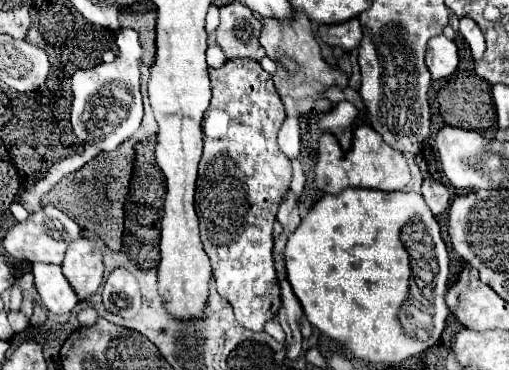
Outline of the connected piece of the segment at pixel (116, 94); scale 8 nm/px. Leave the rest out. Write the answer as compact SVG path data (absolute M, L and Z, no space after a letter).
M129 28L119 30L117 46L119 46L119 56L113 60L113 64L99 64L91 70L77 70L71 76L73 132L81 142L89 142L103 152L111 152L121 142L131 138L139 130L143 118L143 102L139 92L139 82L141 82L139 66L143 58L143 48L139 42L139 34Z

